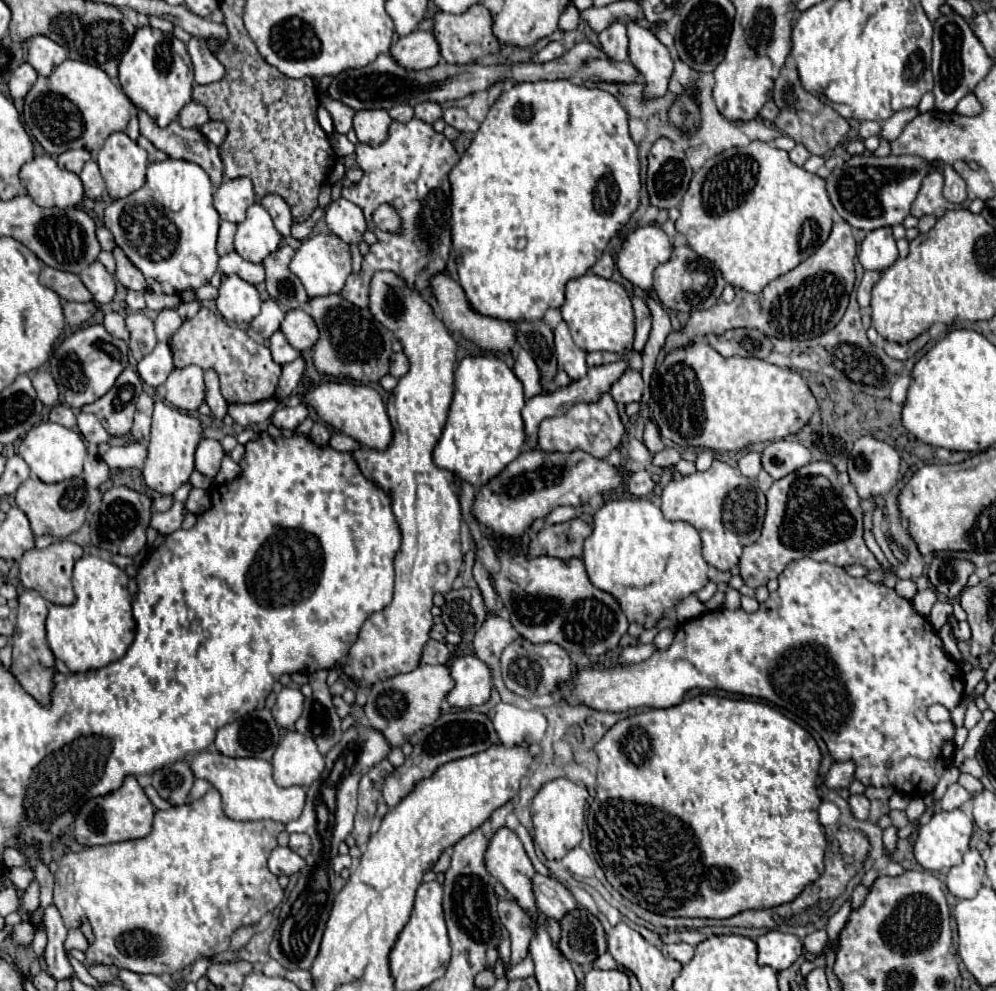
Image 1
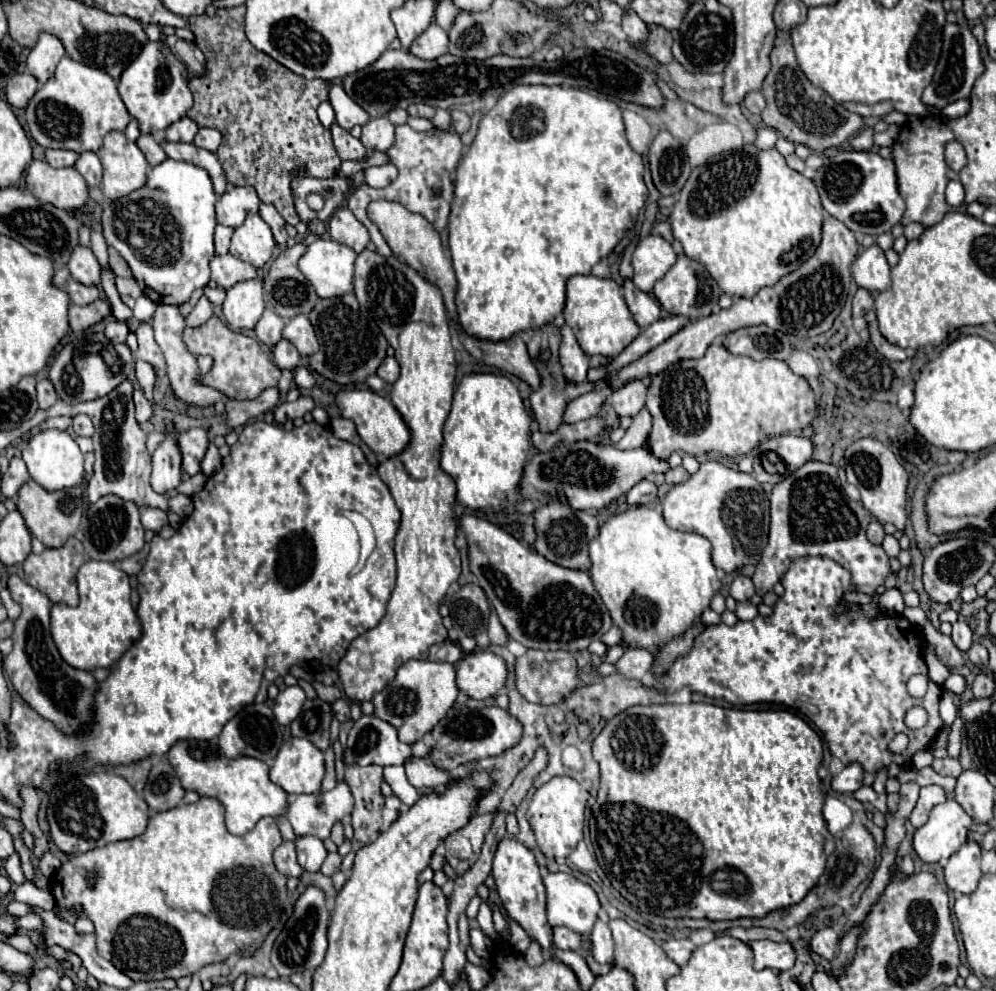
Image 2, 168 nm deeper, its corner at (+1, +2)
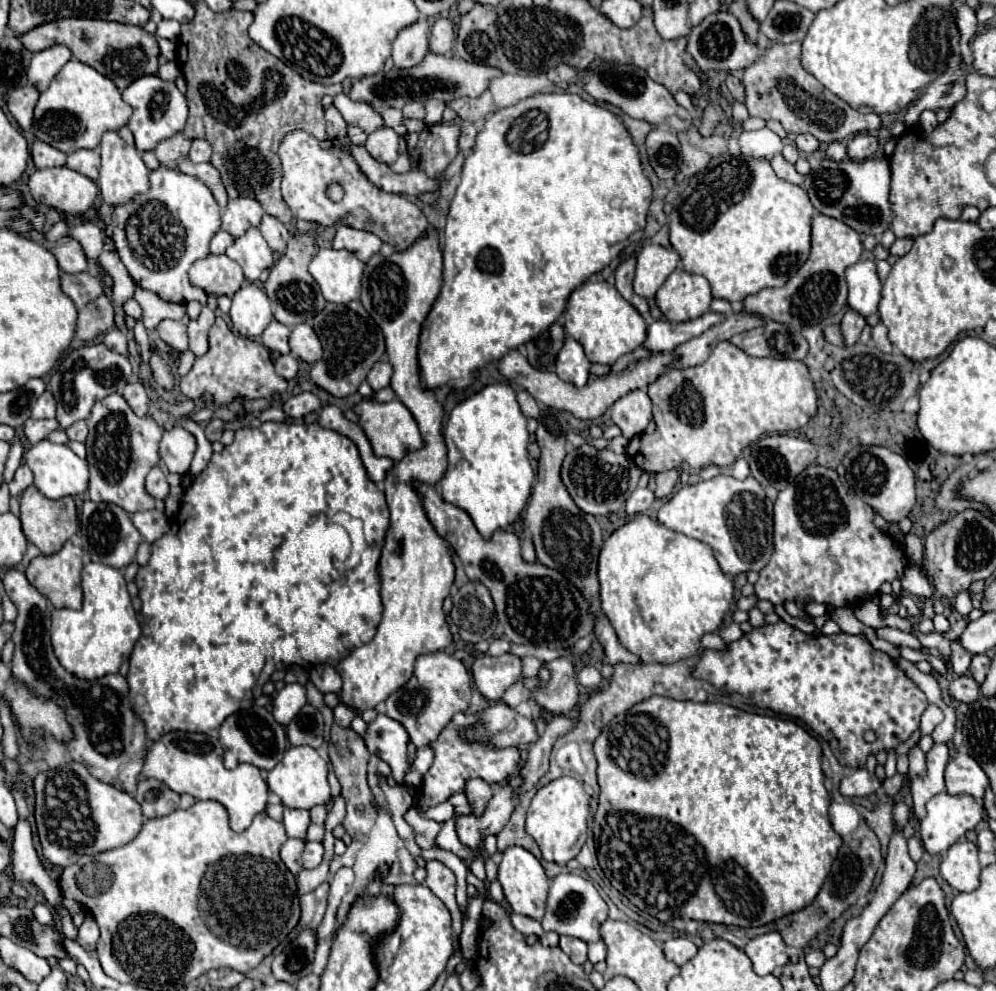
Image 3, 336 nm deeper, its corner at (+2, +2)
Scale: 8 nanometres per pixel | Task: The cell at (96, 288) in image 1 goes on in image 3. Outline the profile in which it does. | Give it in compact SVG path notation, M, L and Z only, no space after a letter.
M70 240L70 242L54 248L52 254L56 256L60 270L64 270L66 274L78 274L78 272L88 270L86 254L84 254L82 246L76 240Z

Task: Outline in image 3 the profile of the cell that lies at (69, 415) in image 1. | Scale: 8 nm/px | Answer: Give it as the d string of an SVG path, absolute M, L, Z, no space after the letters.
M30 418L26 424L24 424L24 434L26 438L30 440L30 444L36 444L40 440L44 440L50 432L54 432L58 428L58 420L56 418L44 418L44 420L34 420Z

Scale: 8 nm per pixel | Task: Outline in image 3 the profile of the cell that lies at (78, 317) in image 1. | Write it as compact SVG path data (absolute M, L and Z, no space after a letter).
M100 296L92 300L92 304L86 304L78 312L76 320L76 336L80 340L92 340L98 334L106 332L108 328L114 326L114 310L112 302L106 296Z

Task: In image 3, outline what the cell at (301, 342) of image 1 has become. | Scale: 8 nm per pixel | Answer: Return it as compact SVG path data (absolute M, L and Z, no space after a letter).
M296 324L290 332L290 350L292 354L300 356L300 360L312 364L320 360L322 356L322 346L318 336L314 334L310 324Z

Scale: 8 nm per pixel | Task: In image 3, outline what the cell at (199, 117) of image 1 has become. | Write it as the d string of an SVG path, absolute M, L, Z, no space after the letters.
M178 132L176 136L170 136L168 140L162 140L154 152L164 166L176 166L180 156L188 154L188 148L192 144L192 138L188 138L184 132Z

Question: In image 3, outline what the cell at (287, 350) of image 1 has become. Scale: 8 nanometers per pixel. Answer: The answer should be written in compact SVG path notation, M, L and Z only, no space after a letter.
M280 354L280 356L276 358L274 366L276 366L276 372L278 372L282 378L292 380L292 378L296 376L296 372L298 372L298 358L294 358L292 354Z

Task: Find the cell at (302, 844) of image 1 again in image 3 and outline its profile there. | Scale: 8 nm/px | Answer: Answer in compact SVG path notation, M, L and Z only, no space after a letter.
M306 842L304 852L302 852L304 868L316 868L316 866L320 866L322 856L324 856L324 848L322 848L320 842Z

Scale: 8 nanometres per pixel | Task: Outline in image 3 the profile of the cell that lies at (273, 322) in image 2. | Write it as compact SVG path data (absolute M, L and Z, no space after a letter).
M272 320L272 324L268 324L268 328L262 332L260 340L272 352L288 354L290 352L290 348L288 348L288 336L290 336L290 328L280 324L278 320Z

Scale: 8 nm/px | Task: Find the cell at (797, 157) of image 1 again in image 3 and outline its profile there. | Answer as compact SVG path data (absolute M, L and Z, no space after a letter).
M776 154L776 156L772 158L772 168L774 168L774 172L776 172L780 178L784 178L784 180L788 180L788 182L794 182L794 184L802 184L802 182L804 182L804 176L798 174L796 168L794 168L794 164L786 162L782 154Z

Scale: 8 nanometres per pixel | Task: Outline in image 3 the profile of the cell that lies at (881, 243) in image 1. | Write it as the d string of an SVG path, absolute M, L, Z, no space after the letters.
M860 260L846 270L848 282L848 306L862 316L870 316L878 310L882 298L882 282L876 272L874 260Z

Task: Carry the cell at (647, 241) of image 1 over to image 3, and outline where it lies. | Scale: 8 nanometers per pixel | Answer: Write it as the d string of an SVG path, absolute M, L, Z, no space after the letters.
M646 244L638 252L636 274L634 274L634 292L644 298L654 298L656 290L666 282L666 278L676 268L680 256L676 250L664 246Z

